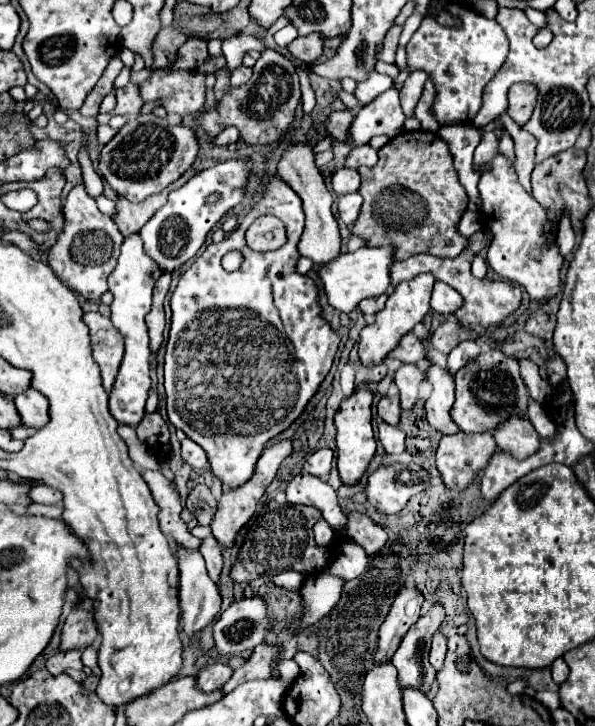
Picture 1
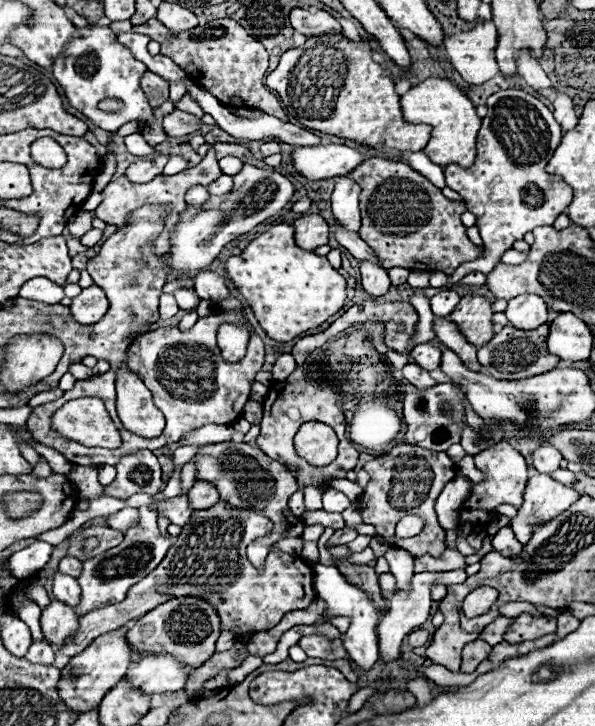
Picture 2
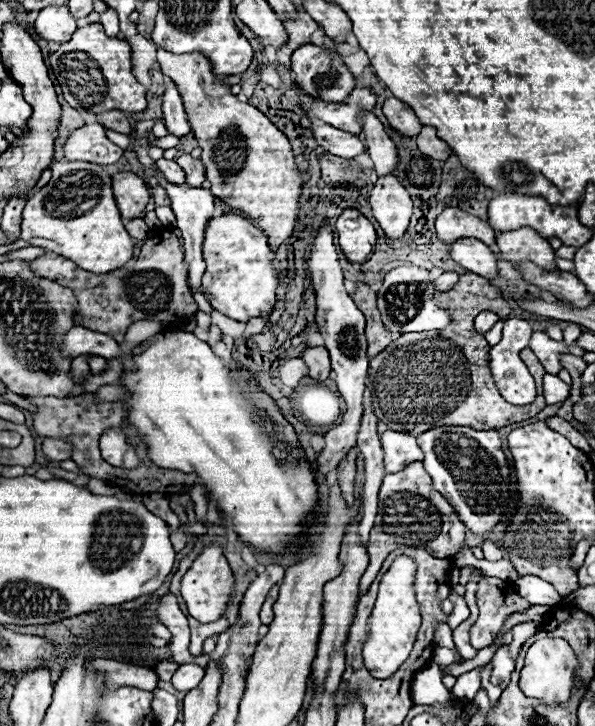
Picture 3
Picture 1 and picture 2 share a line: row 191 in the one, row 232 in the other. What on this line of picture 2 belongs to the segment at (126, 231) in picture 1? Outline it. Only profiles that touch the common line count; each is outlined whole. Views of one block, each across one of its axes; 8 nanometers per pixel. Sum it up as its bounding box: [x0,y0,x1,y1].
[96,149,222,254]

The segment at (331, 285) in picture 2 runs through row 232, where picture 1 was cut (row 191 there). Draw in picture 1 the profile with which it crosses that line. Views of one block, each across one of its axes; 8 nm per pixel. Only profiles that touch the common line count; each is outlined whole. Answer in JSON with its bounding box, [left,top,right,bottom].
[164,176,340,490]

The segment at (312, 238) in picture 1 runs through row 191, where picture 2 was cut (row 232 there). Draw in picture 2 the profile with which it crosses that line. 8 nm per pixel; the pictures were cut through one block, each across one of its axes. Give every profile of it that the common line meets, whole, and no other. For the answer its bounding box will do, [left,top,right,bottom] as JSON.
[294,214,328,250]

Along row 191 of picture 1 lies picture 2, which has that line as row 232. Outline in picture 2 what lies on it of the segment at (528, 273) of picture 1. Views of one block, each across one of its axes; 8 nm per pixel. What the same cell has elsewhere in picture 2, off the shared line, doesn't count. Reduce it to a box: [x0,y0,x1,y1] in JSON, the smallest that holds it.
[442,88,572,290]

